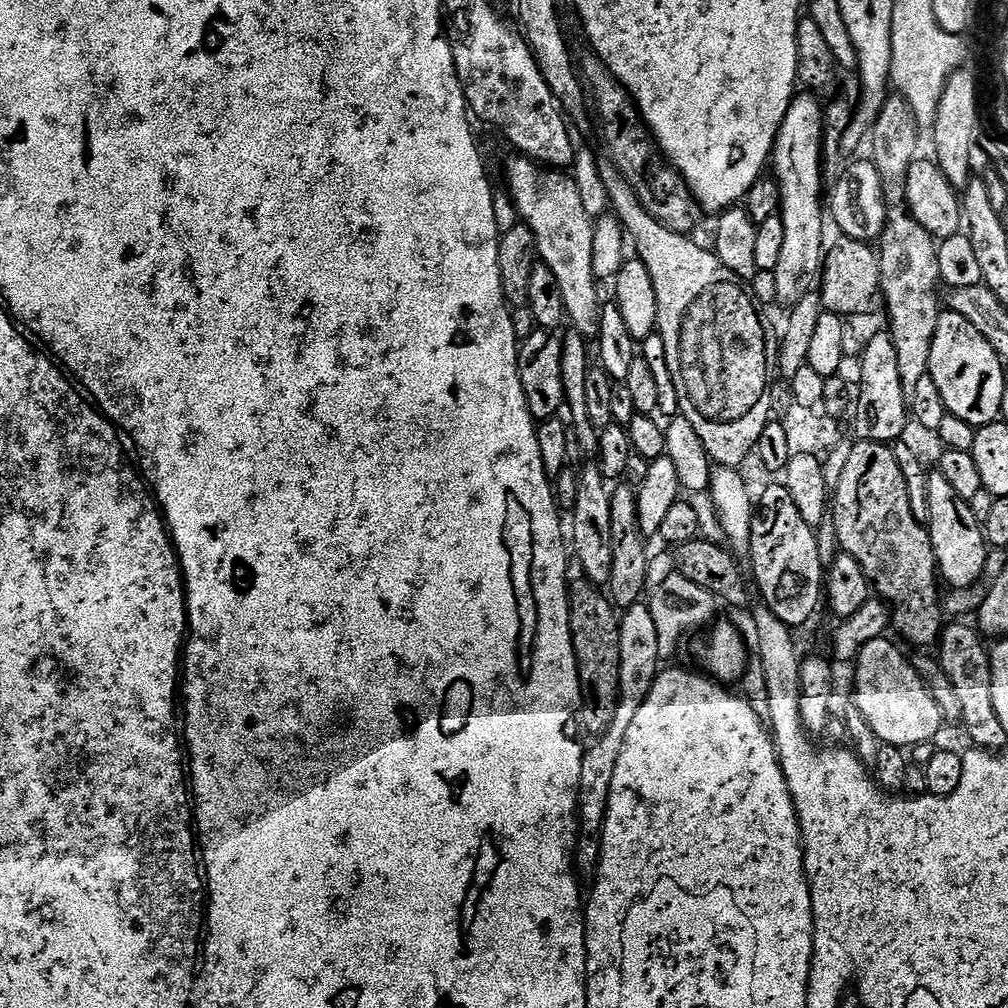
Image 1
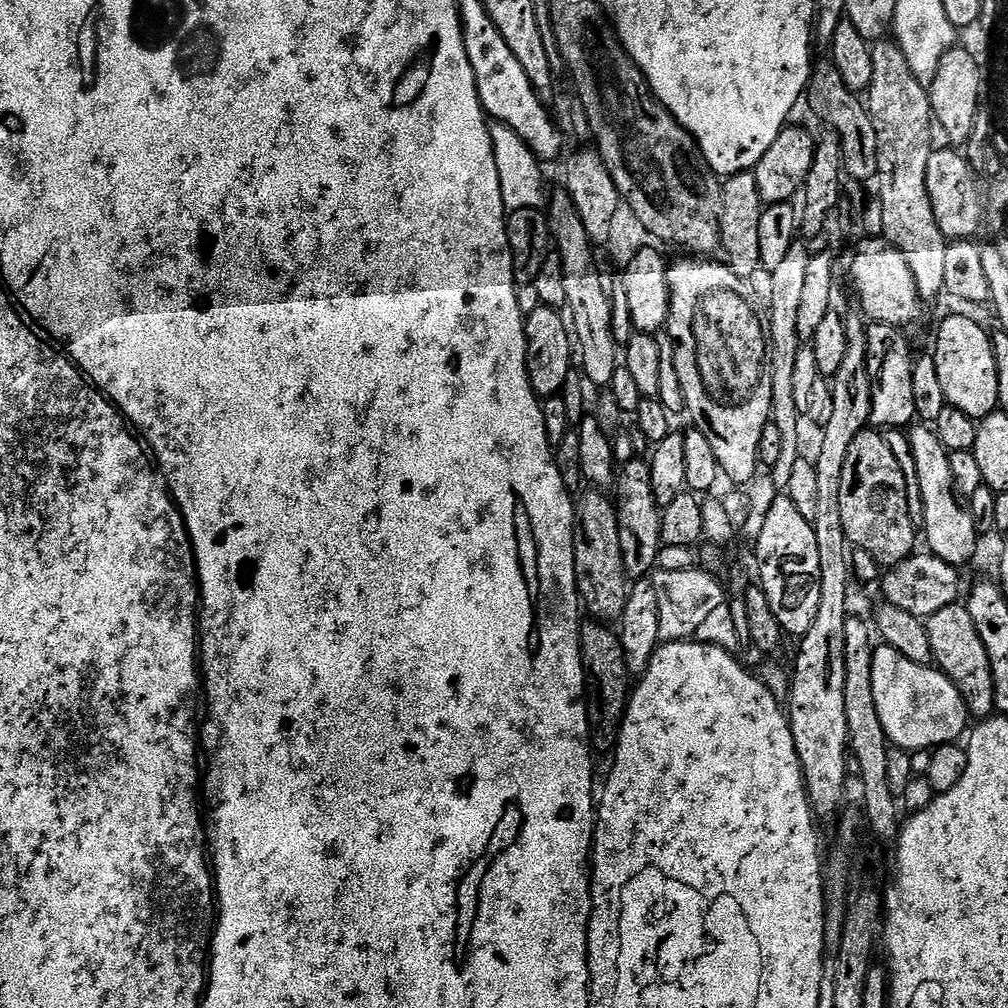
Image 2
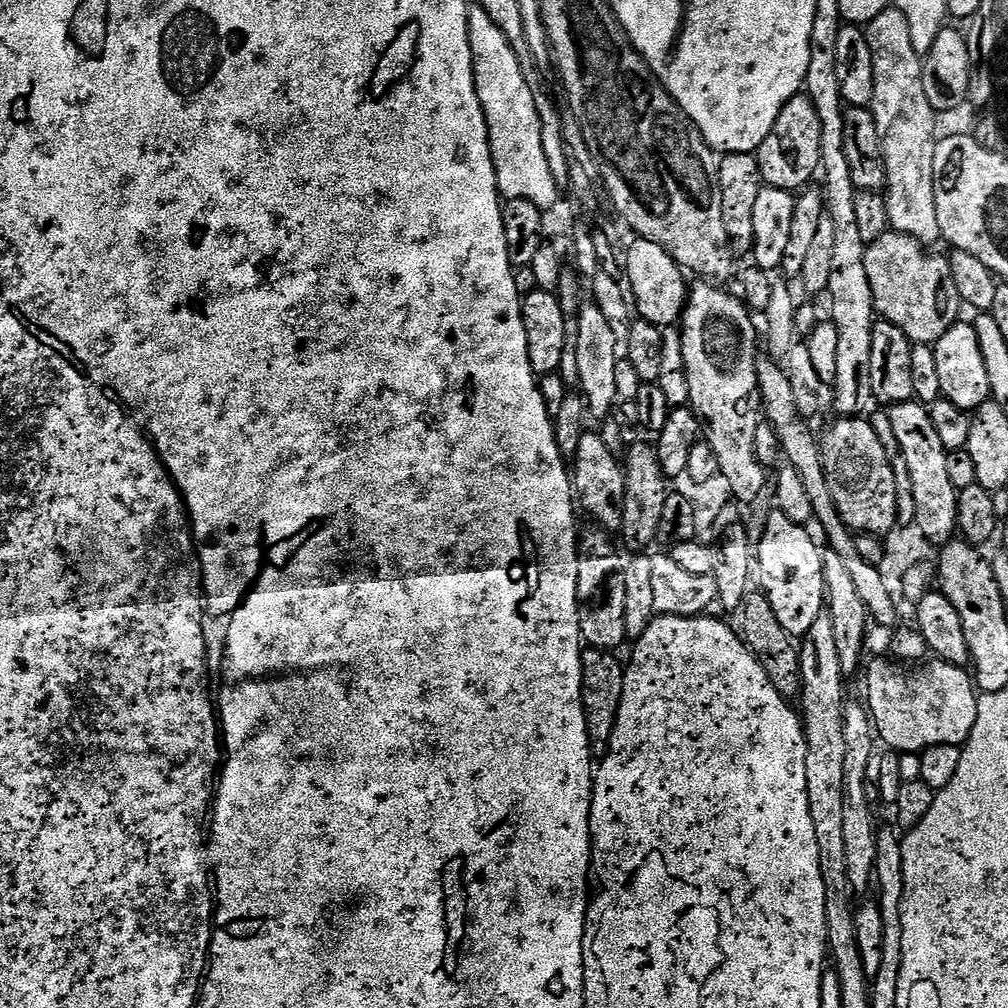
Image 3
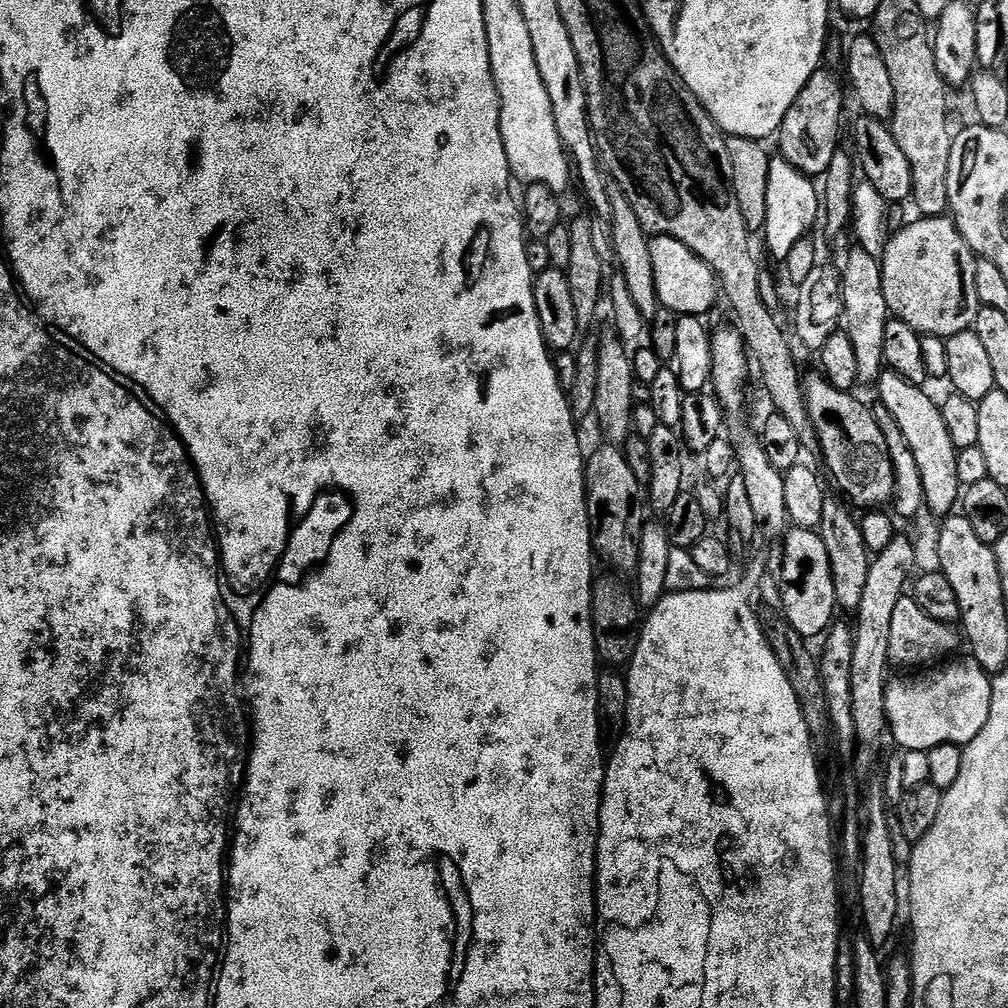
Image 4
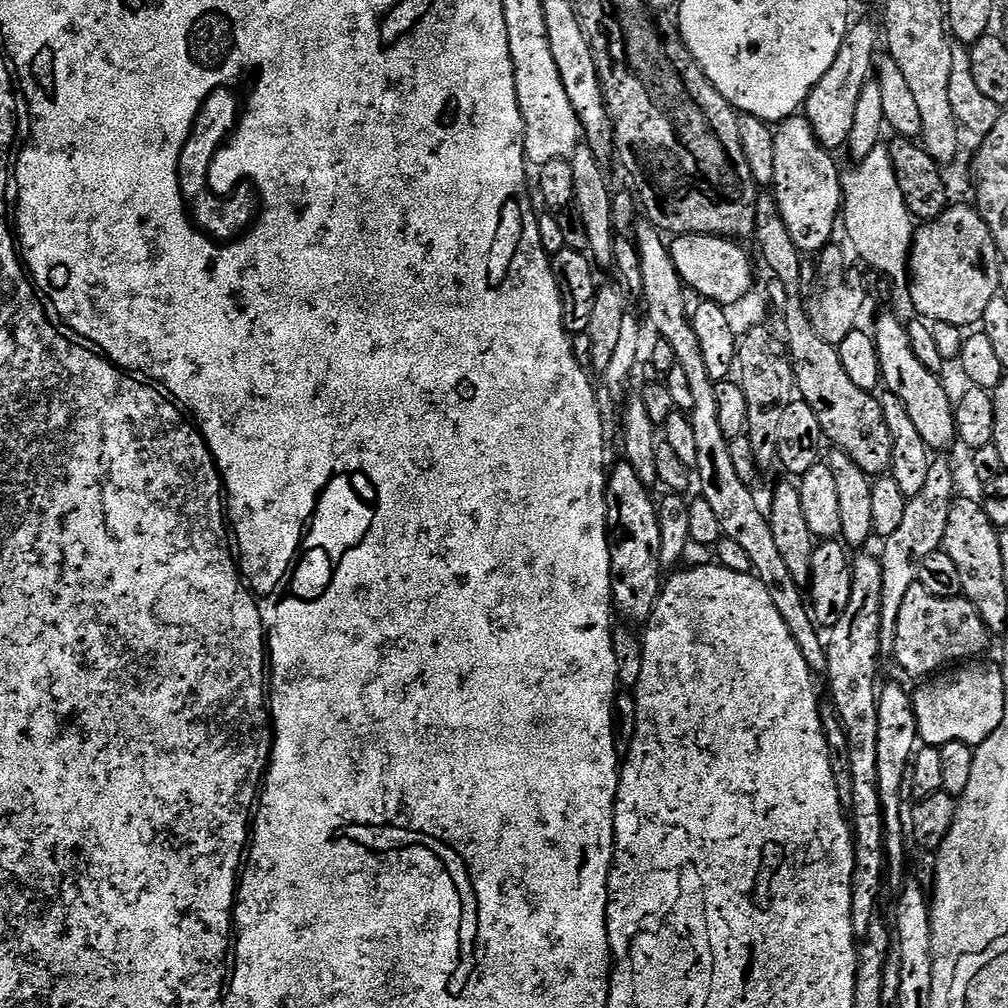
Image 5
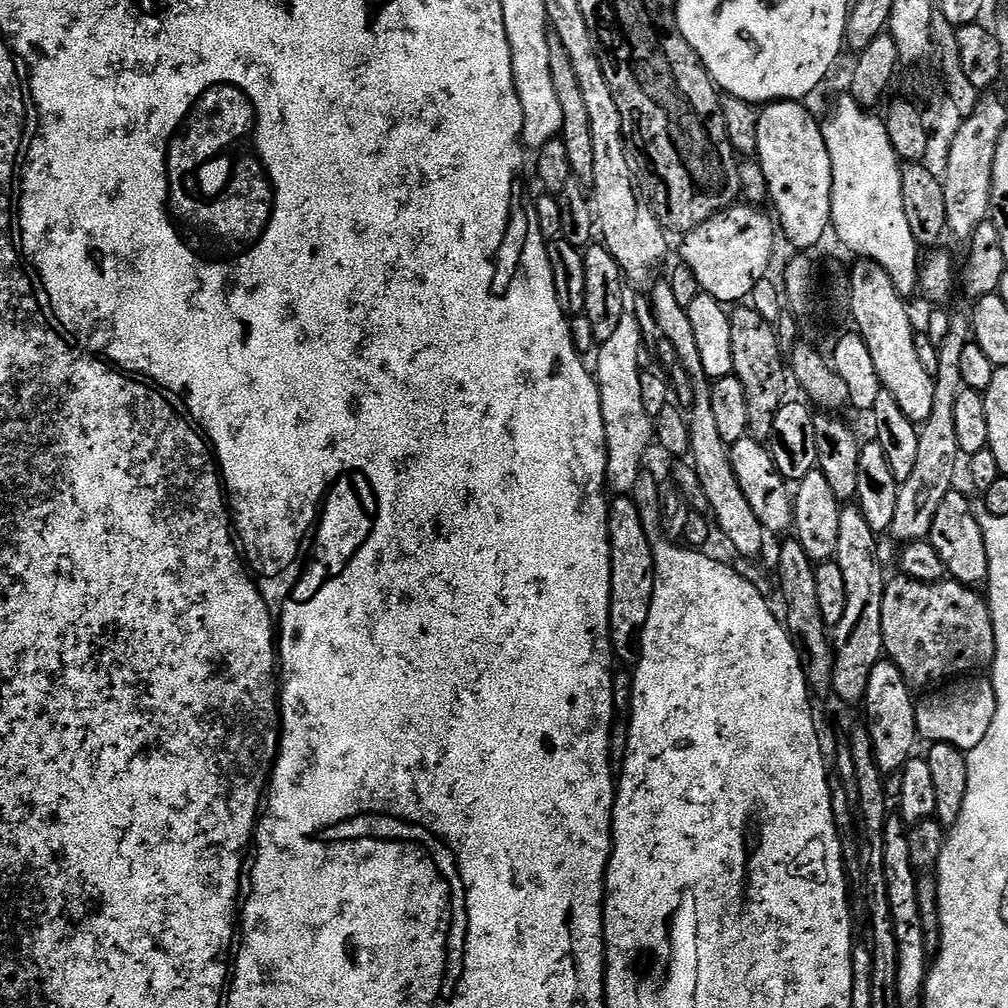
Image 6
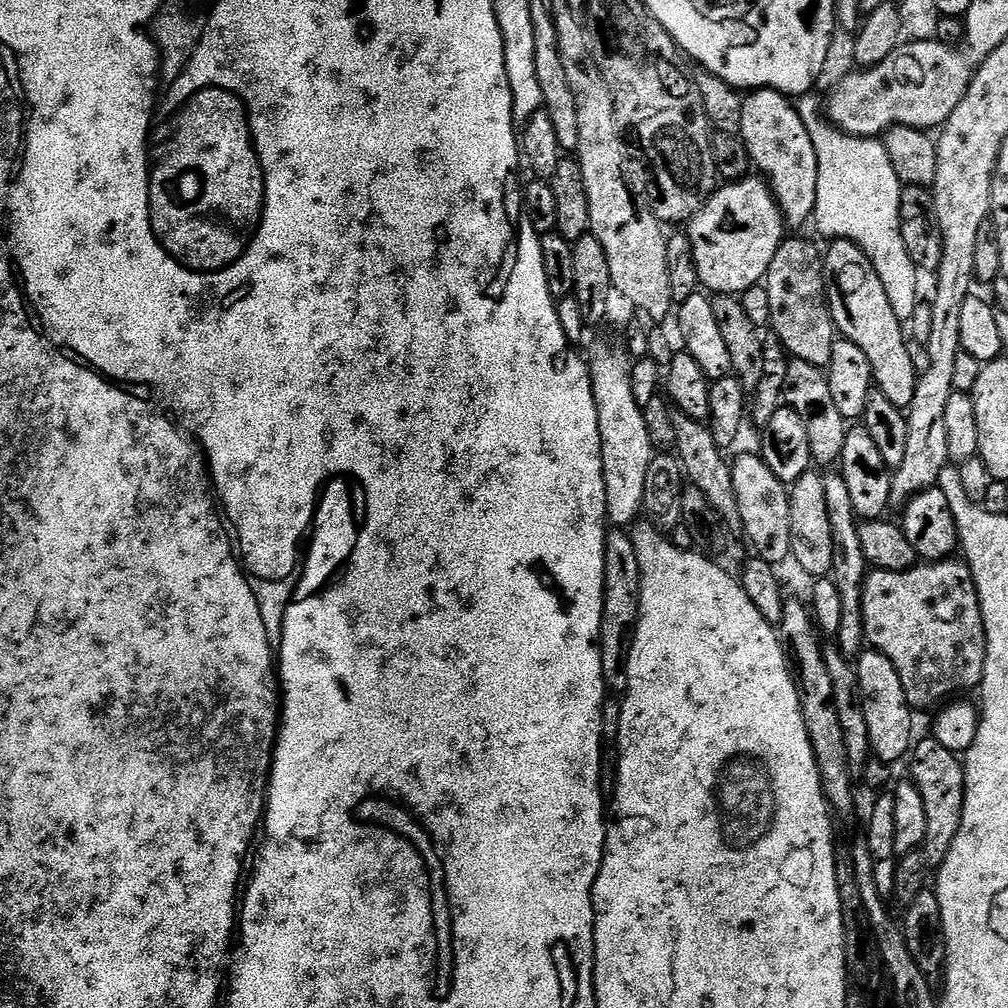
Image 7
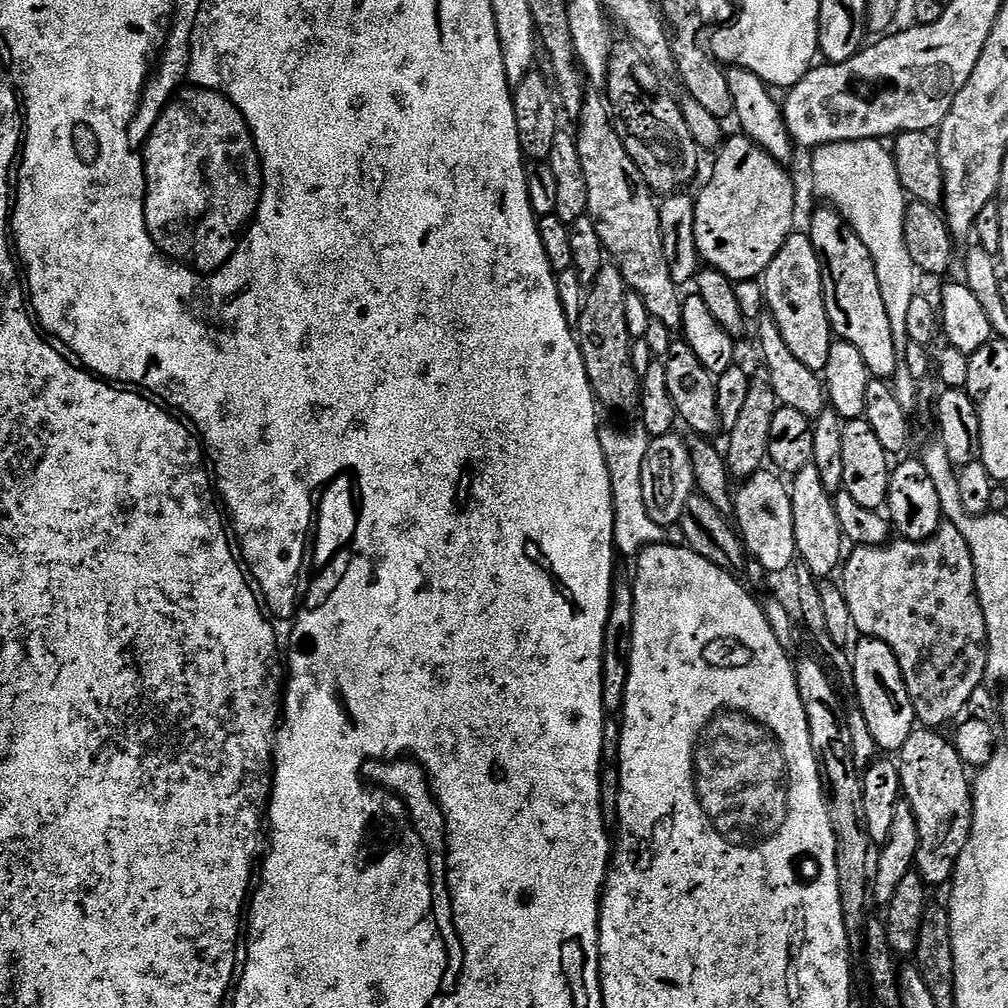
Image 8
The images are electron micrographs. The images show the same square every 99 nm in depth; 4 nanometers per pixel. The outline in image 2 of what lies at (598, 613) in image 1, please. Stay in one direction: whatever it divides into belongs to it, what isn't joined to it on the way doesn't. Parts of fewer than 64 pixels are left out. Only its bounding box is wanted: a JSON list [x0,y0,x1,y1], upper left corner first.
[580,622,630,753]

